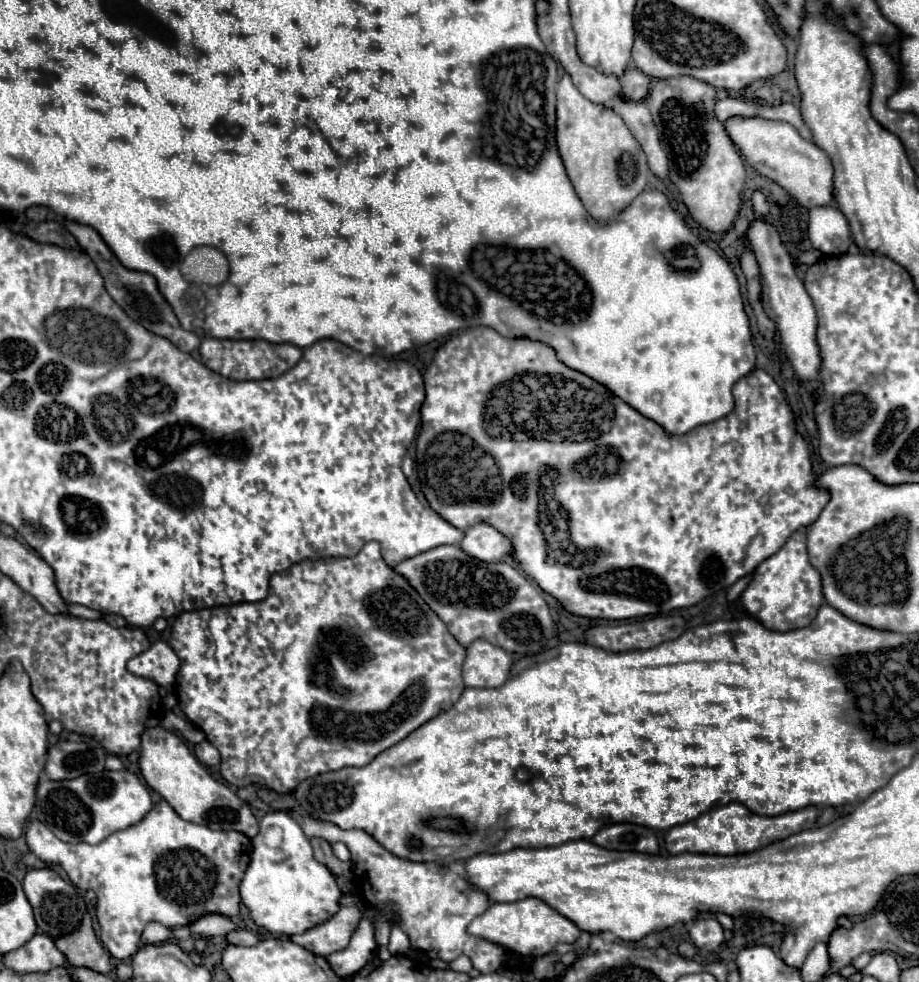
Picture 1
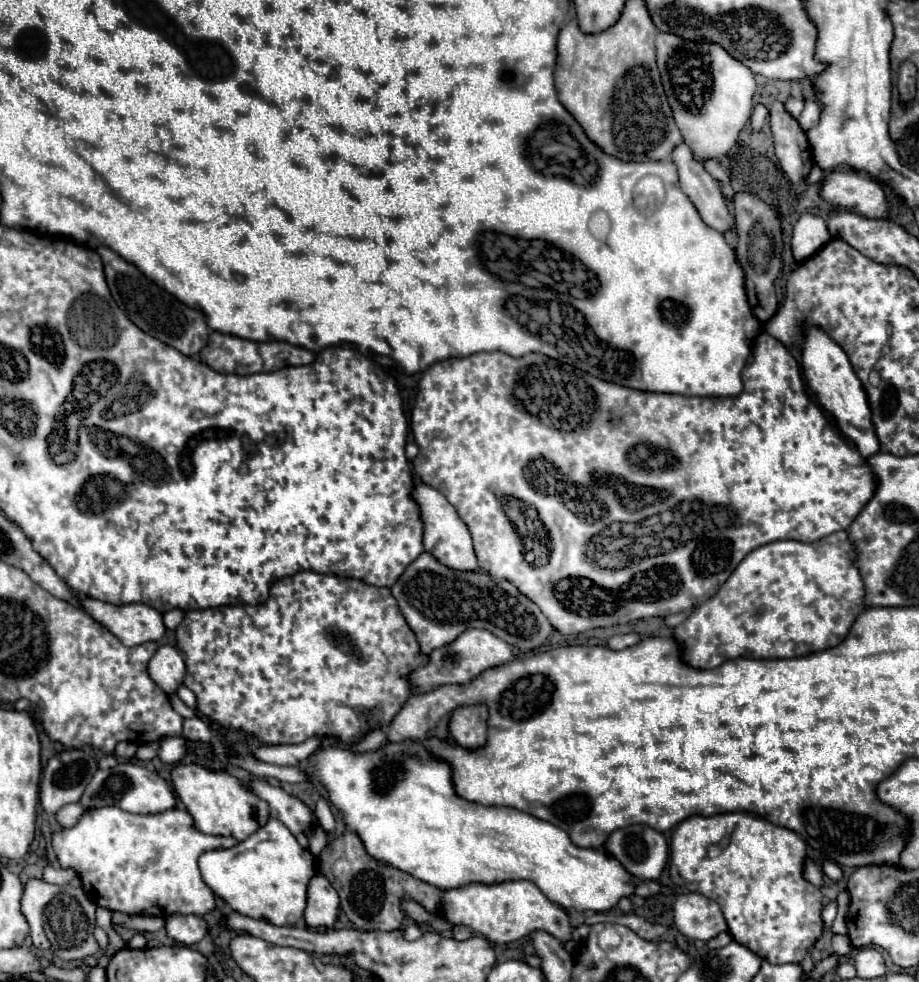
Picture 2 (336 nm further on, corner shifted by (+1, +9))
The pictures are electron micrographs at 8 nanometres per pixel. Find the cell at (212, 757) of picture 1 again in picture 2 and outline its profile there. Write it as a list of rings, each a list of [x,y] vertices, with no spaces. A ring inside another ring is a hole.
[[[198,716],[190,718],[190,720],[184,720],[184,726],[182,726],[182,734],[184,738],[188,740],[200,740],[200,742],[210,742],[212,740],[212,730],[210,726],[200,720]]]

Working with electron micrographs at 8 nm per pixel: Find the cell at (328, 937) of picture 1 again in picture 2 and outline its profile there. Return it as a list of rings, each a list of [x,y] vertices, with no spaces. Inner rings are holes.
[[[316,874],[308,884],[308,906],[304,920],[310,928],[332,928],[340,912],[340,898],[332,884]]]

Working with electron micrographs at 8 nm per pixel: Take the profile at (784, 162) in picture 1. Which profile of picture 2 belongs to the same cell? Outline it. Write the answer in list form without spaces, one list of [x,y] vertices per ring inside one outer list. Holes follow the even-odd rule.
[[[830,172],[822,180],[818,194],[828,204],[862,214],[866,218],[882,218],[888,208],[882,186],[860,172]]]

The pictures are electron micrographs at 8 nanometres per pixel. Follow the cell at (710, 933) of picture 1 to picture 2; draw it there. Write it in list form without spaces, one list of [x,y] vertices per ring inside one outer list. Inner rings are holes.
[[[680,894],[674,902],[672,916],[676,928],[692,940],[708,942],[728,930],[720,906],[702,894]]]

